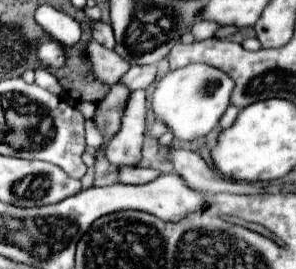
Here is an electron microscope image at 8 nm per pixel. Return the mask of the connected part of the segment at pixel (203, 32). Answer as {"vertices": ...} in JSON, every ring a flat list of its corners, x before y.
{"vertices":[[197,21,191,27,191,33,195,35,195,39,207,39,207,37,213,37,219,27,221,25,219,23,213,23,213,21]]}

